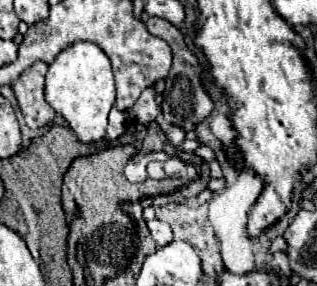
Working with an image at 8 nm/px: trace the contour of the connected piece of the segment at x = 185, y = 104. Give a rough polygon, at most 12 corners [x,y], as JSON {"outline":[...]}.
{"outline":[[148,18],[174,64],[166,76],[162,114],[192,130],[214,108],[202,90],[198,60],[180,30]]}

